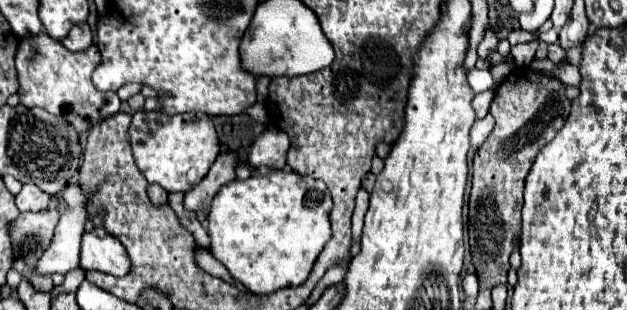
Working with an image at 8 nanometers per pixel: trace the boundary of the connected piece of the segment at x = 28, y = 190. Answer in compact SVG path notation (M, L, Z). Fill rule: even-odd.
M27 183L23 185L21 193L17 195L17 207L19 211L43 211L49 205L49 195L41 191L37 185Z

